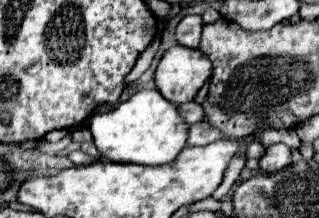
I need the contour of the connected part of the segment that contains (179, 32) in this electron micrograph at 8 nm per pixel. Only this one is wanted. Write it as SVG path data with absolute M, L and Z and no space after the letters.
M184 16L182 22L176 28L176 38L182 46L188 48L198 48L200 44L200 34L202 34L204 22L202 16Z

